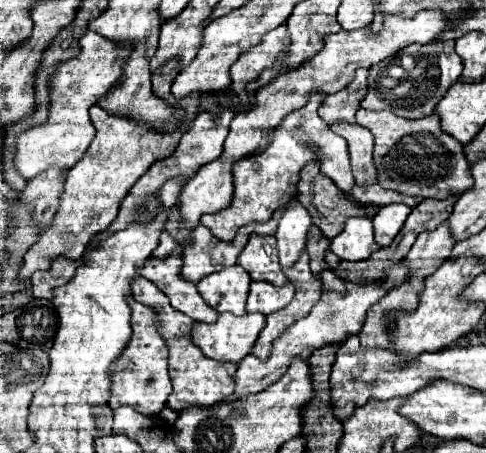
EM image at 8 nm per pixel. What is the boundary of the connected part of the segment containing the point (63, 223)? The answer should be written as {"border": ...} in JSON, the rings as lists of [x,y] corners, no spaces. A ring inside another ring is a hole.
{"border":[[[93,105],[89,113],[97,135],[85,151],[83,159],[67,171],[65,187],[59,199],[57,213],[53,217],[53,225],[49,225],[39,235],[39,239],[29,247],[29,251],[23,257],[23,267],[19,271],[21,283],[31,279],[37,271],[49,271],[53,261],[59,257],[79,261],[89,241],[113,223],[119,211],[119,203],[137,183],[137,179],[145,175],[153,163],[169,157],[171,151],[175,151],[177,147],[175,137],[159,137],[151,127],[141,125],[137,121],[113,117],[99,105]]]}

